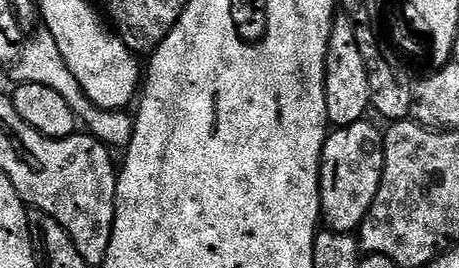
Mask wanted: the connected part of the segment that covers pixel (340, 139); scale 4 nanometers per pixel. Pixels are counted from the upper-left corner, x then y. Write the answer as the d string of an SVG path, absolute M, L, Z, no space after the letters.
M370 120L331 129L327 133L326 143L322 149L322 167L318 173L322 201L321 221L325 229L334 230L337 234L354 234L361 226L364 216L368 216L368 208L372 208L372 200L376 200L376 192L380 192L383 172L384 134L381 129L377 130Z

